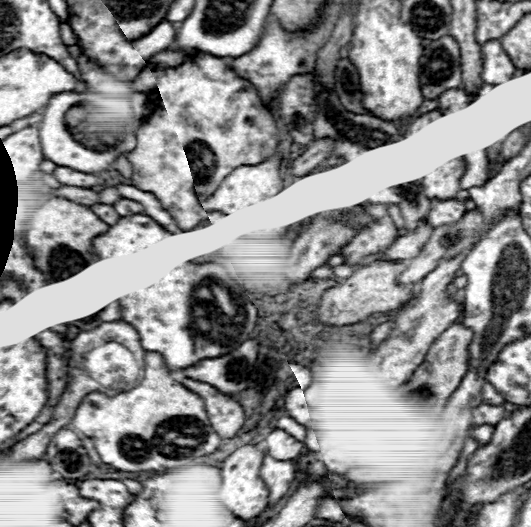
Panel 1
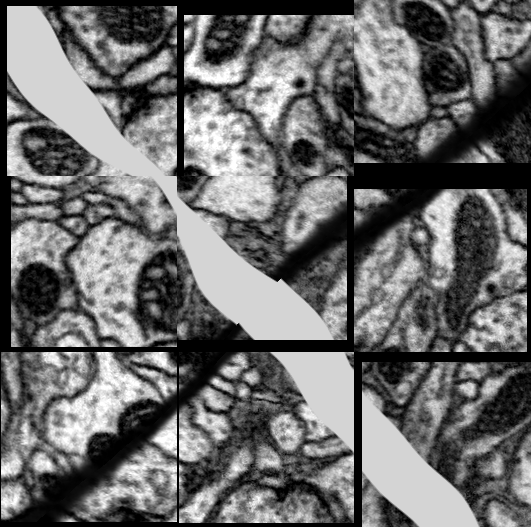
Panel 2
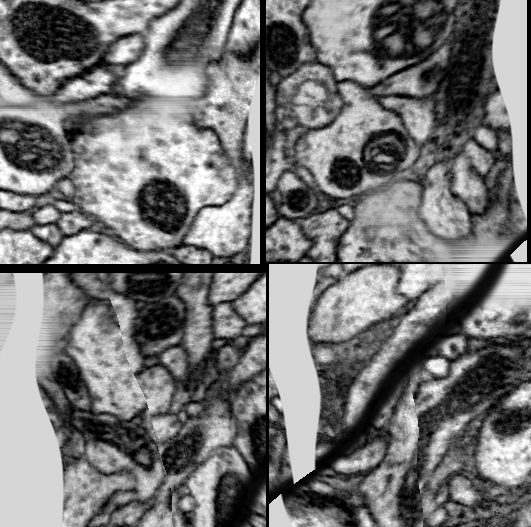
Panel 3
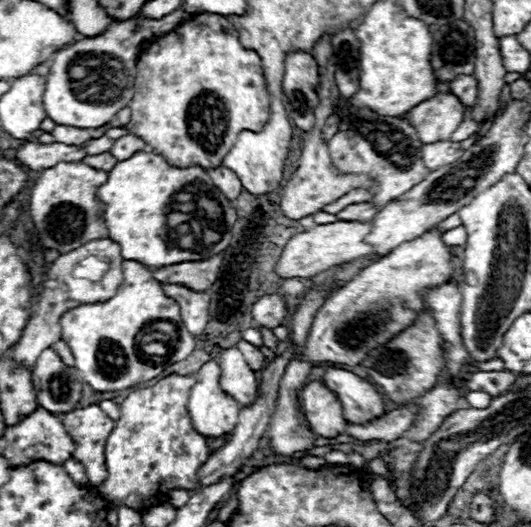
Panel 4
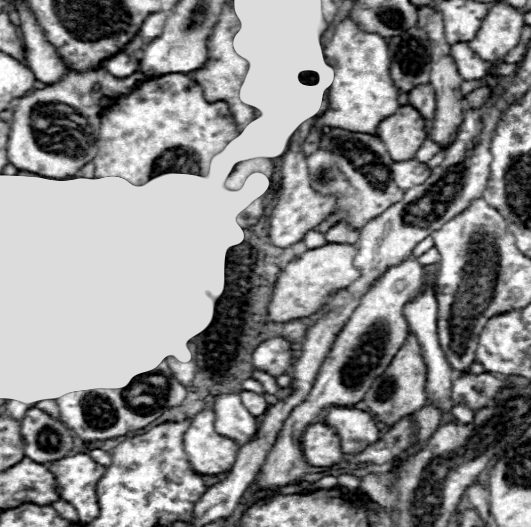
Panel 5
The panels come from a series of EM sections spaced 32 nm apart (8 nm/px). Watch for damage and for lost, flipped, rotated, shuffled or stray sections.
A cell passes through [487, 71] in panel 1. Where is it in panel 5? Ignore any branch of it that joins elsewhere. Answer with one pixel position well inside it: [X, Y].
[469, 66]

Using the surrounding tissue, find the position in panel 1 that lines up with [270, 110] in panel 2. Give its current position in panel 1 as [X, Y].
[272, 84]

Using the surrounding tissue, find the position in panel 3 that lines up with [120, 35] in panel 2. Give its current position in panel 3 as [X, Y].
[42, 56]

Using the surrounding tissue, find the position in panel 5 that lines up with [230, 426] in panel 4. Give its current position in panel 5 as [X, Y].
[228, 464]

